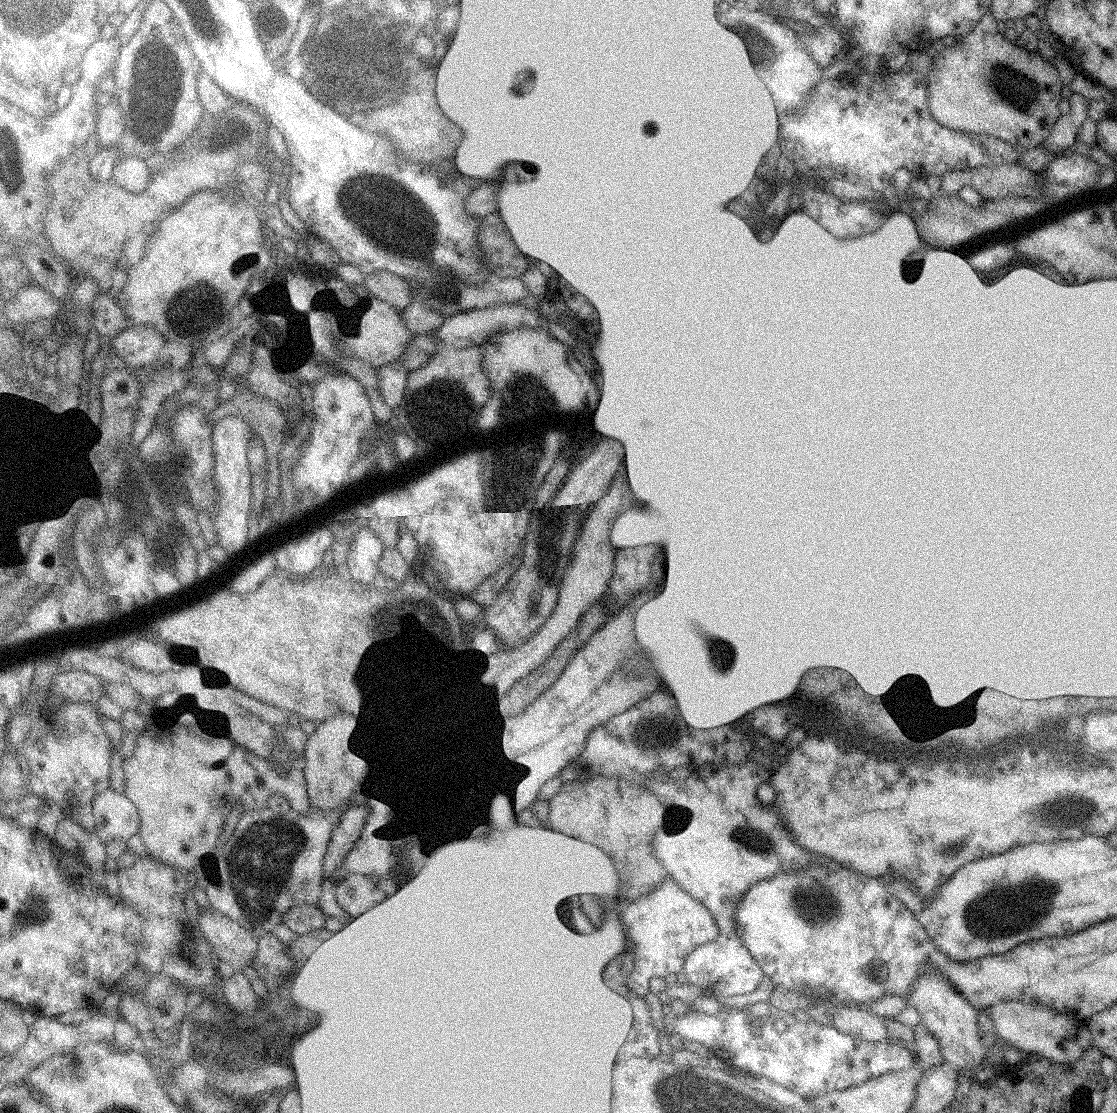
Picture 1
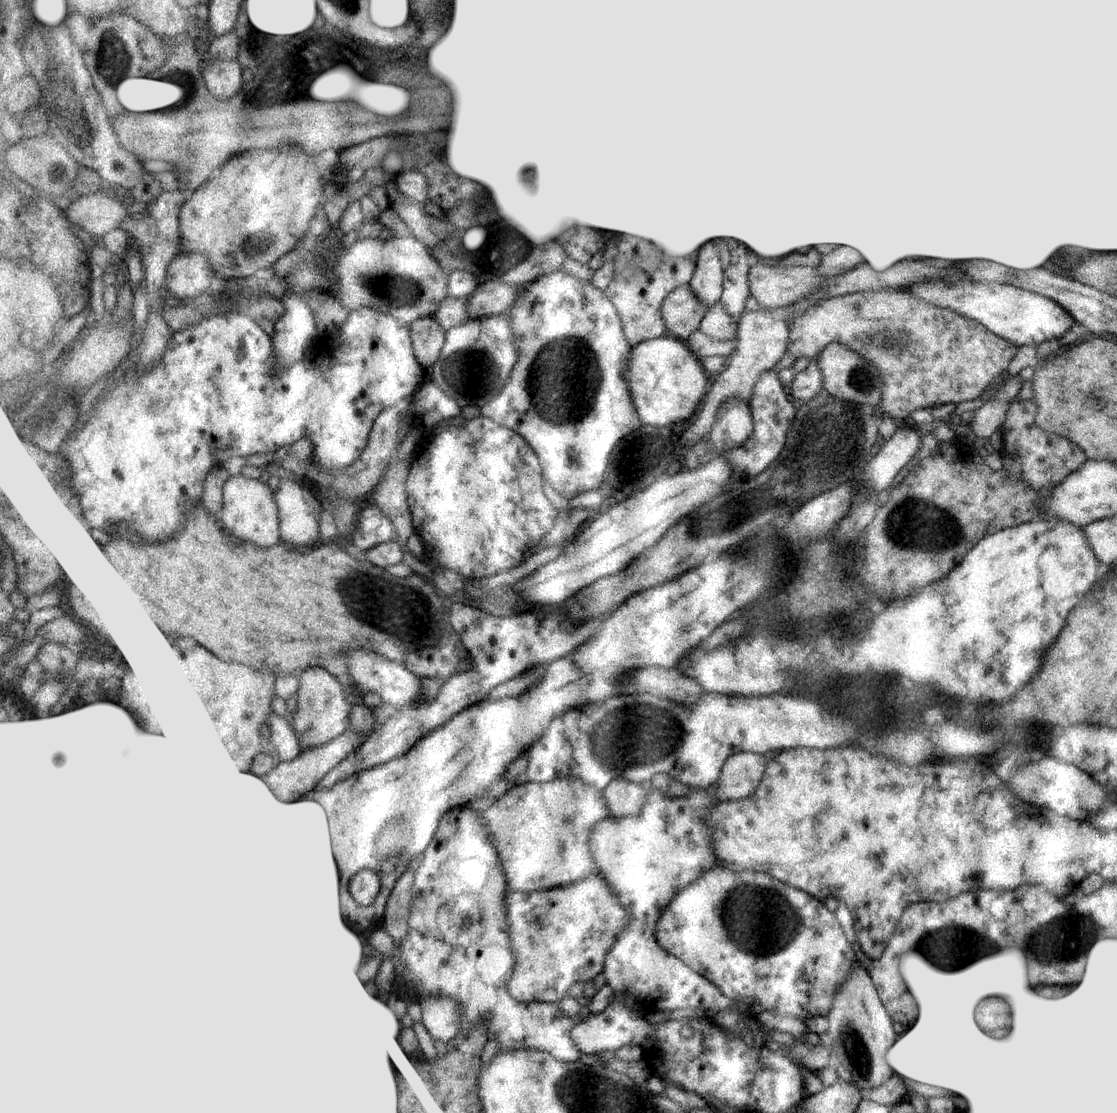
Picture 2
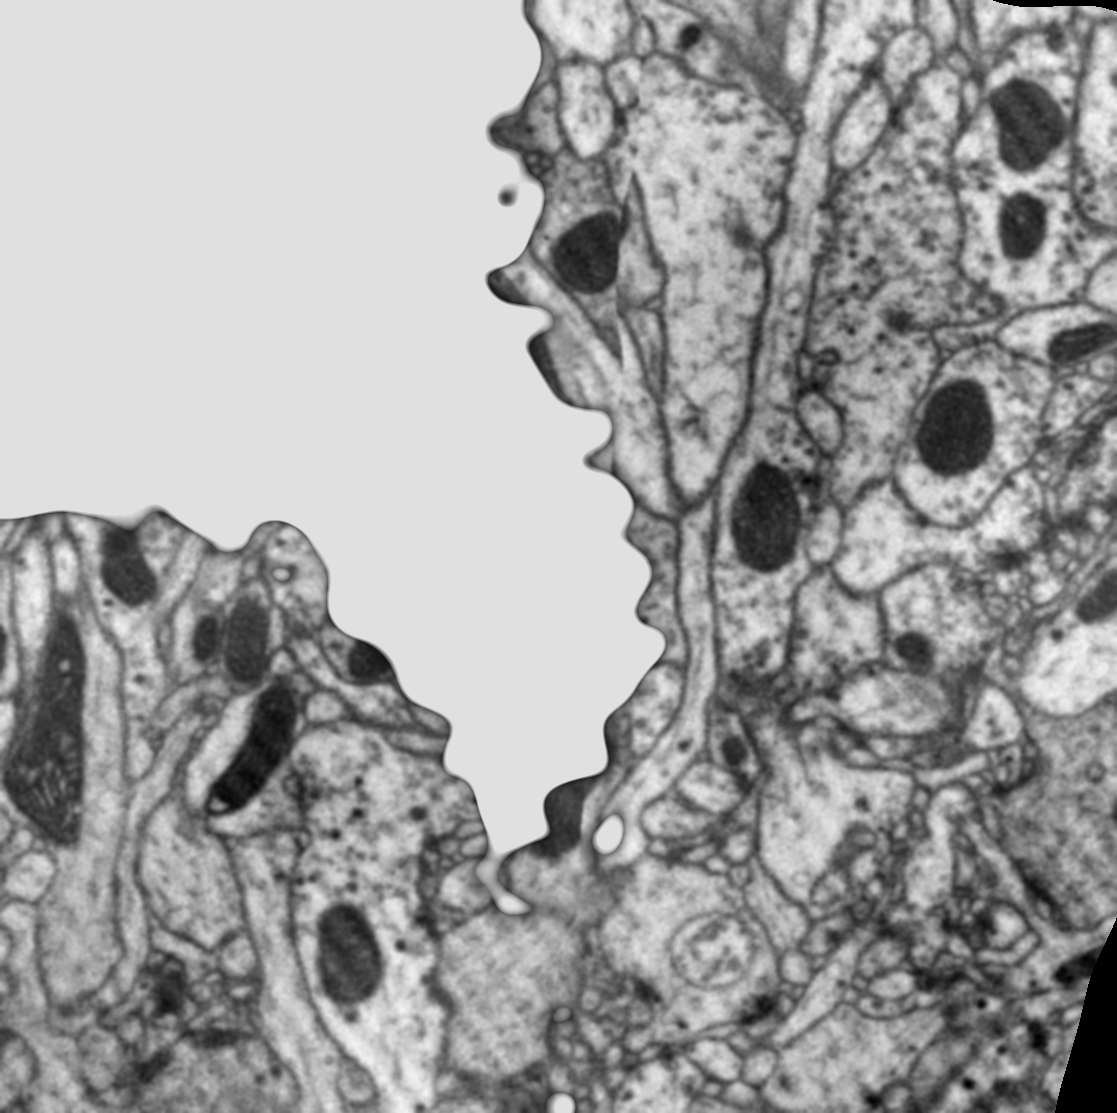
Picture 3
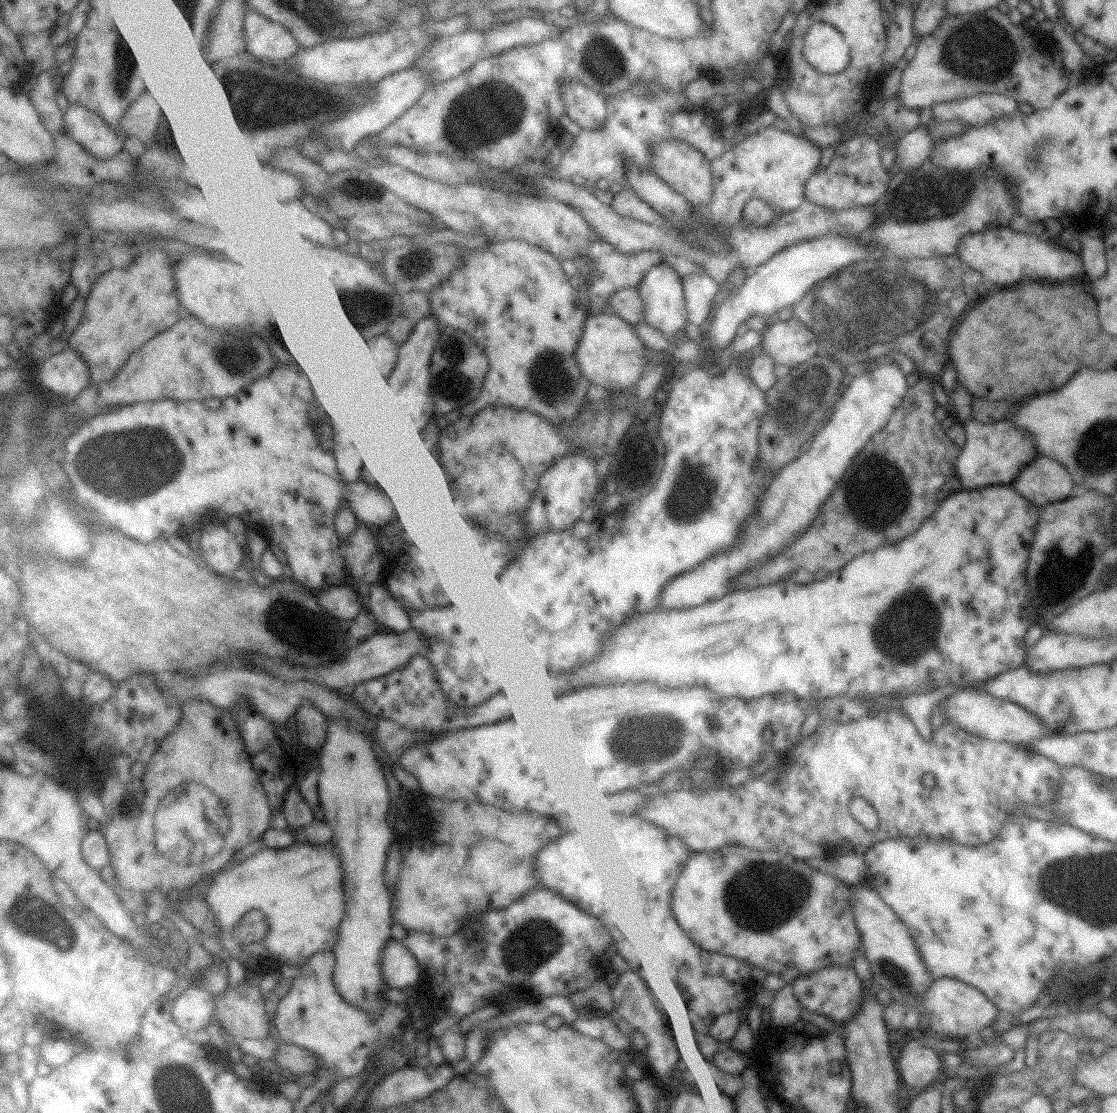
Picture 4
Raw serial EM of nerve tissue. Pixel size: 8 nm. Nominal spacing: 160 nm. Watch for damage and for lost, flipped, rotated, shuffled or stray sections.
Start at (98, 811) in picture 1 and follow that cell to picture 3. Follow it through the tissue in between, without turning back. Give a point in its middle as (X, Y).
(716, 1056)

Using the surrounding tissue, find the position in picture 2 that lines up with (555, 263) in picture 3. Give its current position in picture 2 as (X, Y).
(895, 492)

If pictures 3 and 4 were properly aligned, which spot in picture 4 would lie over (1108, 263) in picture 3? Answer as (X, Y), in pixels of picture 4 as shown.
(993, 995)

